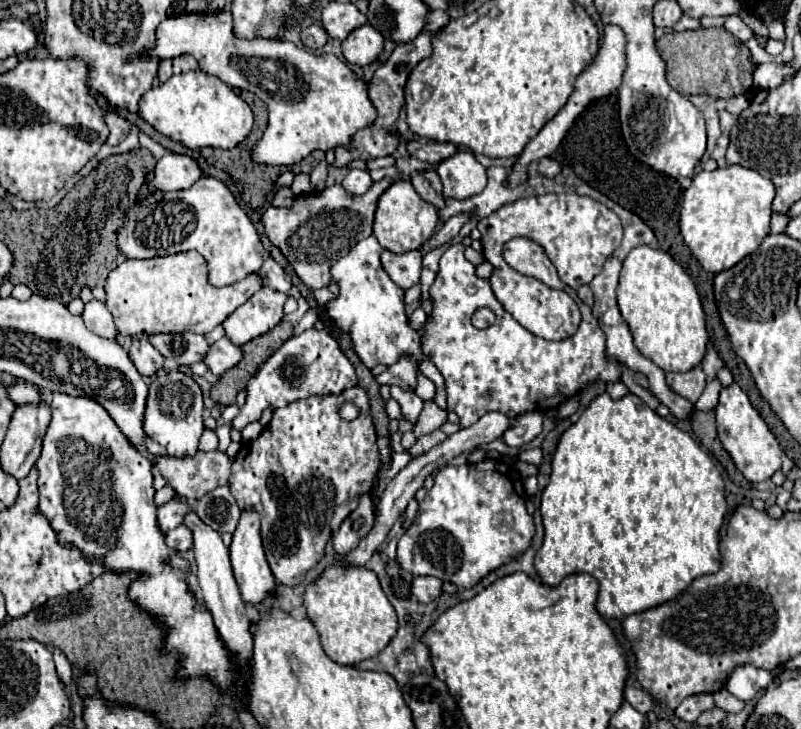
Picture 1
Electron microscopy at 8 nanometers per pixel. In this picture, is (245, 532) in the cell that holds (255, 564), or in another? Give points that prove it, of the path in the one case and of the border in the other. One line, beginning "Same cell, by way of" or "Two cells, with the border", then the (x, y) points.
Same cell, by way of (251, 548)

